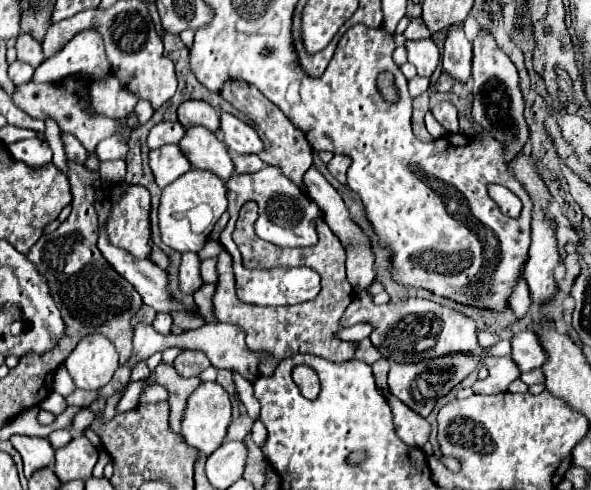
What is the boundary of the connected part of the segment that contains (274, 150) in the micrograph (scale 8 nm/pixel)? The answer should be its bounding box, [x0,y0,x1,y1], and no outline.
[220,81,312,189]

